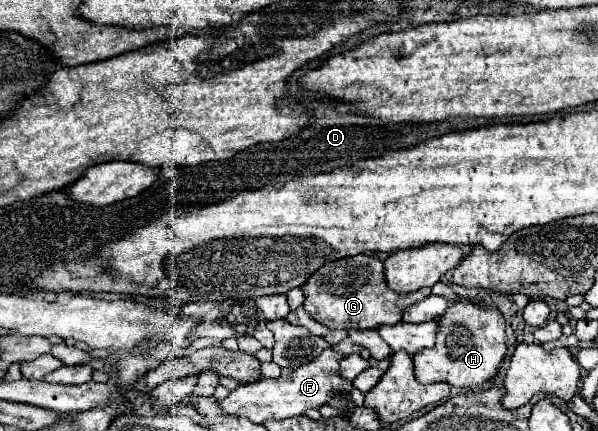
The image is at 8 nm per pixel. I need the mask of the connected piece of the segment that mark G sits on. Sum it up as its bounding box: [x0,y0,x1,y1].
[304,254,430,330]

